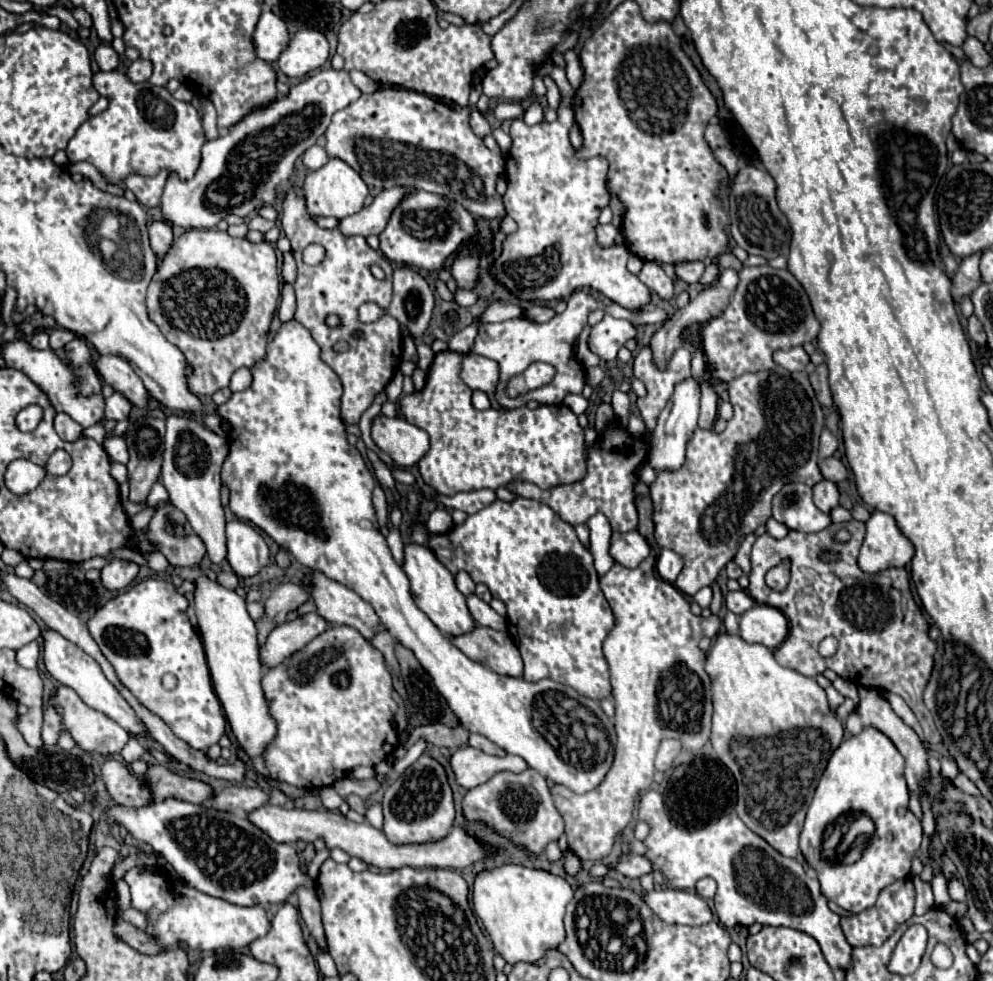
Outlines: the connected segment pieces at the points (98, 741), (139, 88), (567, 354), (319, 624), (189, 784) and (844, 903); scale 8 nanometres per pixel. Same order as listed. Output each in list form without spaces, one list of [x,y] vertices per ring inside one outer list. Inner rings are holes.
[[[59,686],[53,690],[51,698],[47,700],[45,708],[43,708],[43,730],[41,730],[41,738],[47,746],[57,744],[61,732],[67,730],[71,734],[71,738],[75,740],[75,744],[89,754],[101,754],[101,756],[115,756],[123,750],[123,746],[129,740],[129,734],[111,718],[107,718],[105,714],[89,708],[83,704],[83,700],[75,694],[75,690],[71,690],[69,686]]]
[[[119,68],[109,70],[109,72],[99,70],[97,74],[93,74],[93,86],[101,96],[105,96],[109,100],[109,108],[89,120],[85,120],[79,126],[77,134],[69,140],[65,152],[67,152],[67,158],[71,164],[77,164],[81,160],[91,162],[113,184],[119,184],[125,176],[129,176],[133,172],[143,174],[143,176],[153,176],[163,168],[167,168],[169,172],[177,172],[181,180],[193,178],[193,174],[201,162],[201,146],[205,142],[205,134],[203,134],[199,110],[191,102],[175,100],[167,92],[167,88],[153,86],[151,82],[135,84]]]
[[[573,292],[571,298],[567,300],[567,310],[563,314],[555,314],[549,322],[537,324],[529,318],[511,318],[499,324],[481,324],[479,334],[473,342],[473,348],[469,354],[493,358],[497,356],[497,362],[501,366],[501,382],[497,386],[497,404],[507,406],[507,408],[519,408],[527,400],[537,400],[541,404],[561,404],[567,394],[581,394],[583,390],[583,378],[585,378],[585,368],[573,358],[573,342],[581,334],[583,326],[587,324],[589,312],[597,310],[599,302],[593,296],[585,296],[585,292]],[[543,360],[555,368],[555,376],[549,384],[529,390],[527,394],[521,394],[517,398],[511,398],[505,394],[505,388],[511,378],[519,376],[523,370],[527,370],[533,362]]]
[[[305,614],[293,622],[285,622],[271,630],[259,648],[259,658],[263,668],[275,668],[285,658],[301,650],[307,642],[319,636],[327,628],[327,622],[319,614]]]
[[[159,764],[149,766],[145,782],[151,788],[151,798],[155,802],[161,802],[165,798],[177,798],[191,804],[205,804],[211,800],[211,786],[199,780],[189,780],[179,774],[173,774]]]
[[[865,728],[861,734],[841,742],[819,780],[799,836],[799,848],[809,866],[815,868],[821,882],[821,892],[827,896],[827,900],[835,902],[843,910],[861,912],[871,908],[879,892],[889,882],[905,878],[911,870],[911,858],[919,850],[923,832],[921,822],[907,808],[909,792],[903,778],[903,766],[905,760],[895,744],[879,730]],[[849,810],[867,814],[875,824],[875,832],[867,848],[853,864],[847,864],[837,856],[831,860],[821,854],[821,842],[825,840],[827,826]]]

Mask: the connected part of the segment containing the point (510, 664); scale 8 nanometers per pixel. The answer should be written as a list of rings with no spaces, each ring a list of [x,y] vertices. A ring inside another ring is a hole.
[[[475,624],[471,632],[449,636],[449,638],[463,654],[467,654],[475,662],[487,664],[497,674],[505,674],[513,678],[523,676],[521,654],[507,632],[499,632]]]

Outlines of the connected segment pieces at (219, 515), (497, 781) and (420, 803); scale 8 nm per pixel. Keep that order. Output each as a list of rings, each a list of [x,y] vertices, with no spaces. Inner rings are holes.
[[[169,416],[165,434],[165,454],[161,482],[169,492],[169,502],[189,520],[193,532],[205,542],[213,564],[227,558],[225,512],[221,504],[221,466],[229,454],[229,442],[187,416]]]
[[[527,768],[519,774],[513,772],[495,772],[487,782],[471,788],[463,798],[463,814],[469,820],[483,820],[495,832],[509,836],[513,842],[523,844],[535,854],[543,852],[551,840],[557,840],[563,834],[563,818],[557,812],[547,780],[533,768]]]
[[[421,756],[403,774],[393,780],[383,796],[385,826],[383,832],[393,844],[423,844],[443,840],[453,828],[455,808],[453,796],[447,782],[445,768],[429,756]]]

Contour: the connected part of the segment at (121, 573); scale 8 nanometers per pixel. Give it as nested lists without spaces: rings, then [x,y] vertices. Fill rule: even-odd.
[[[111,560],[101,568],[101,584],[107,590],[123,590],[127,588],[139,572],[139,566],[127,560]]]

